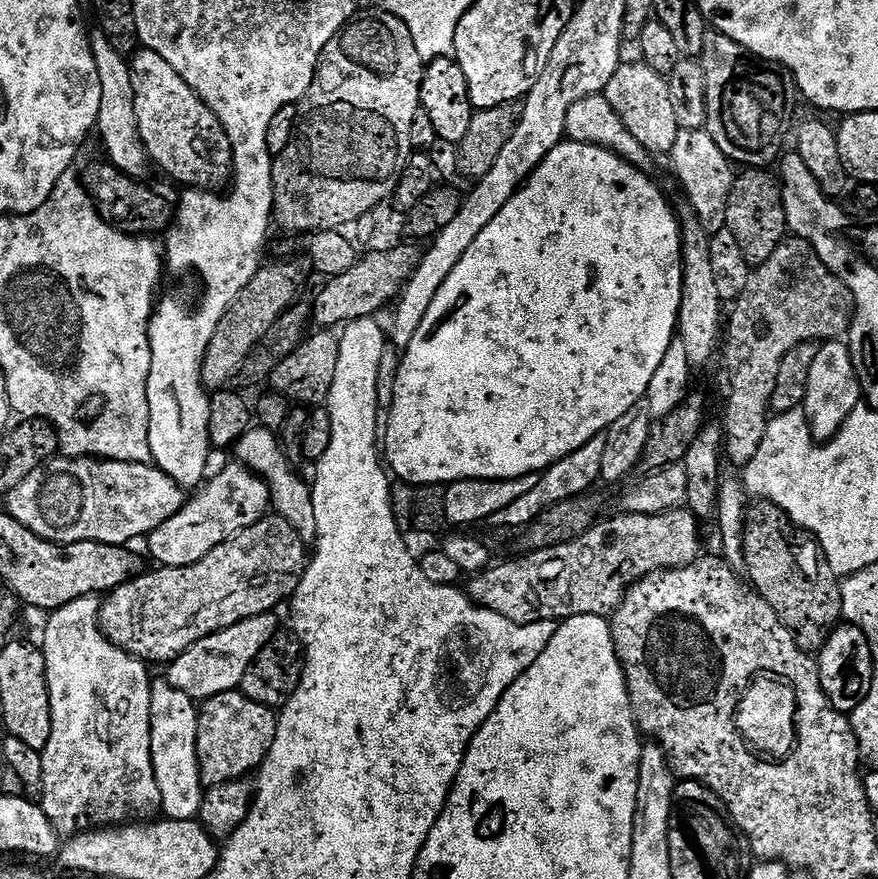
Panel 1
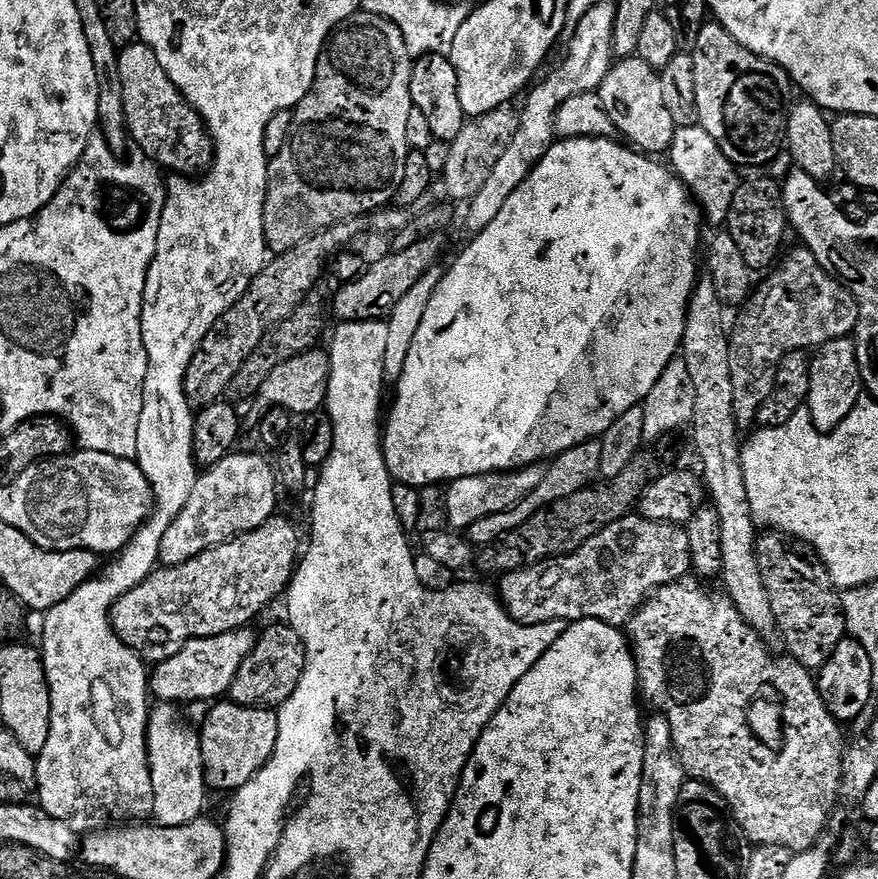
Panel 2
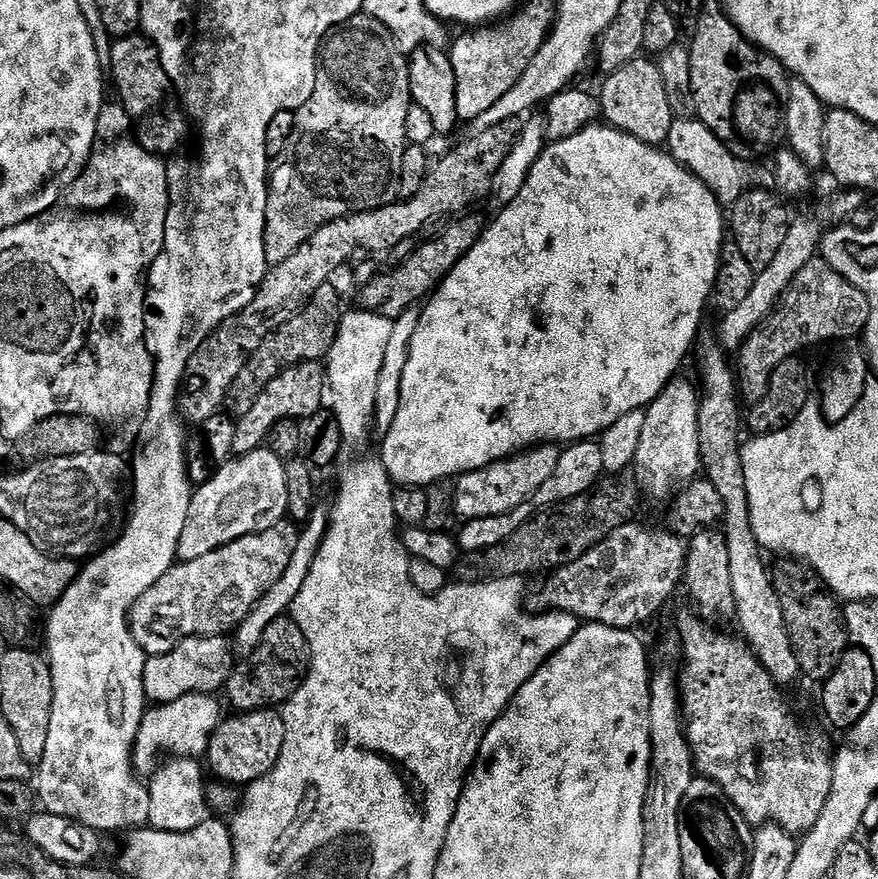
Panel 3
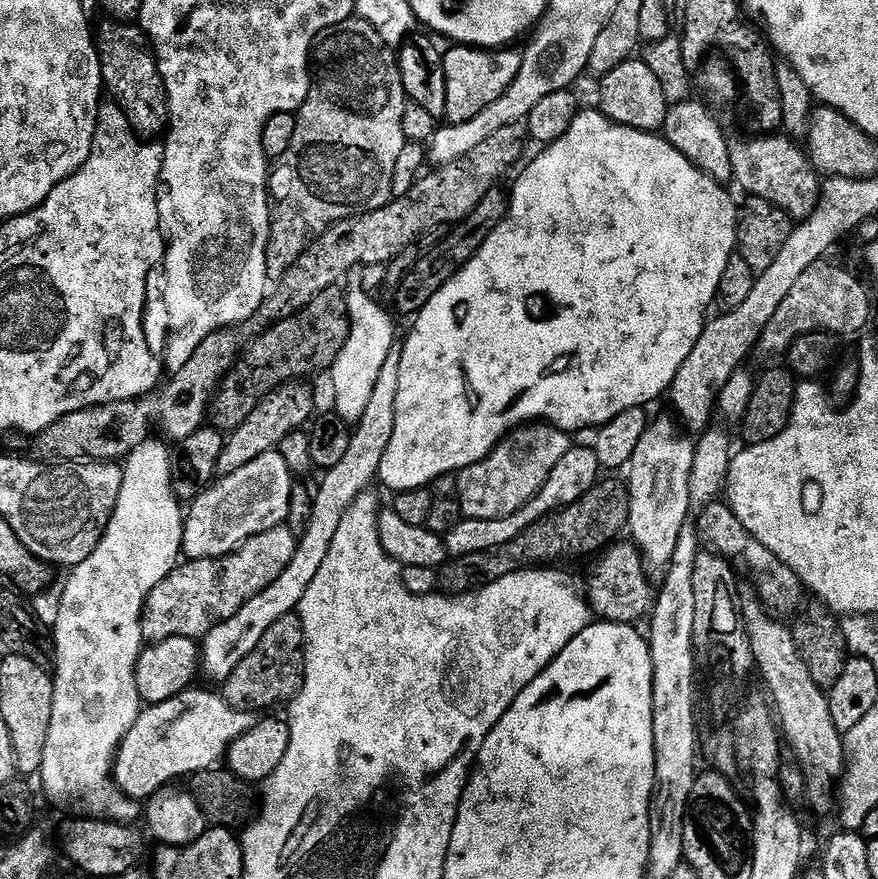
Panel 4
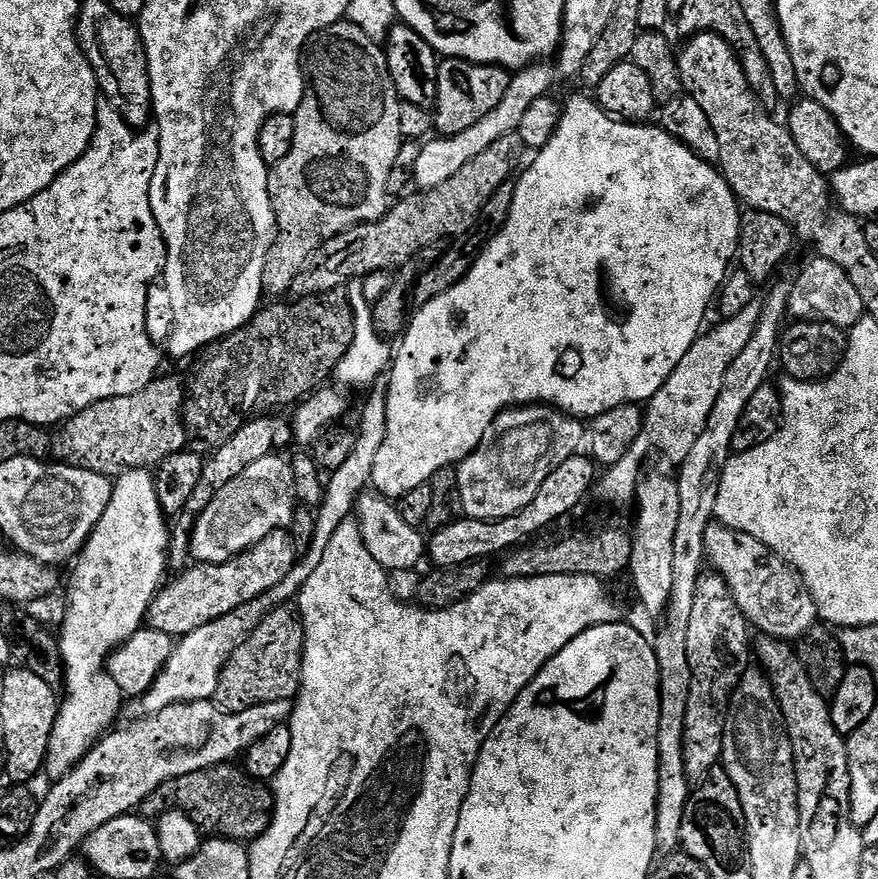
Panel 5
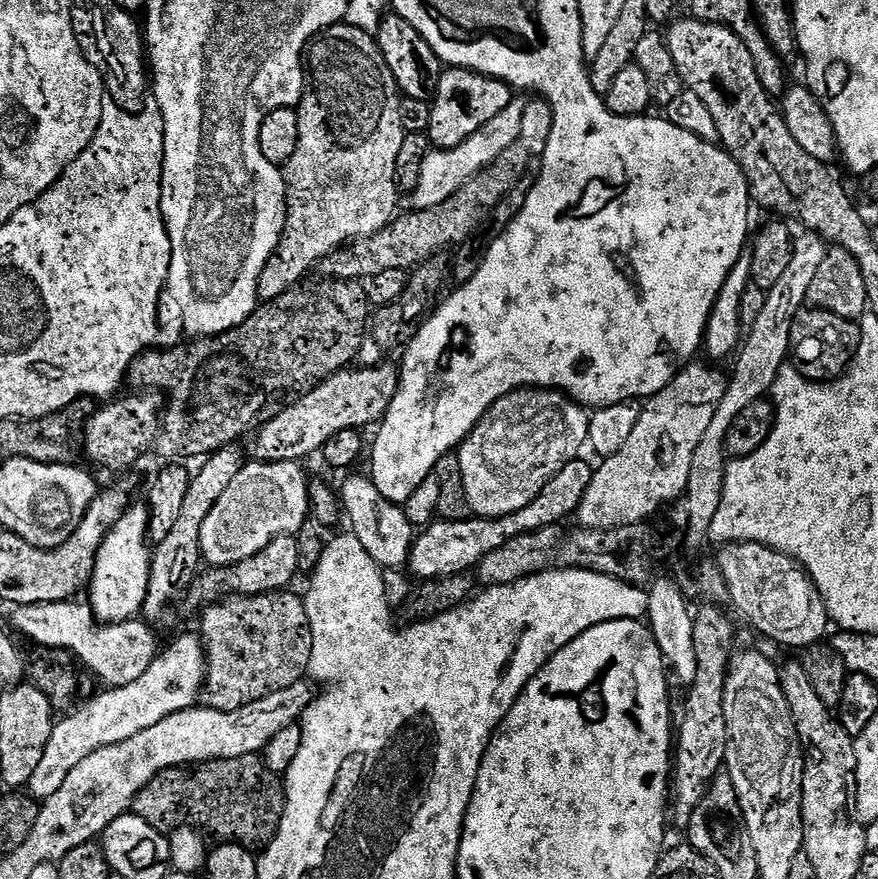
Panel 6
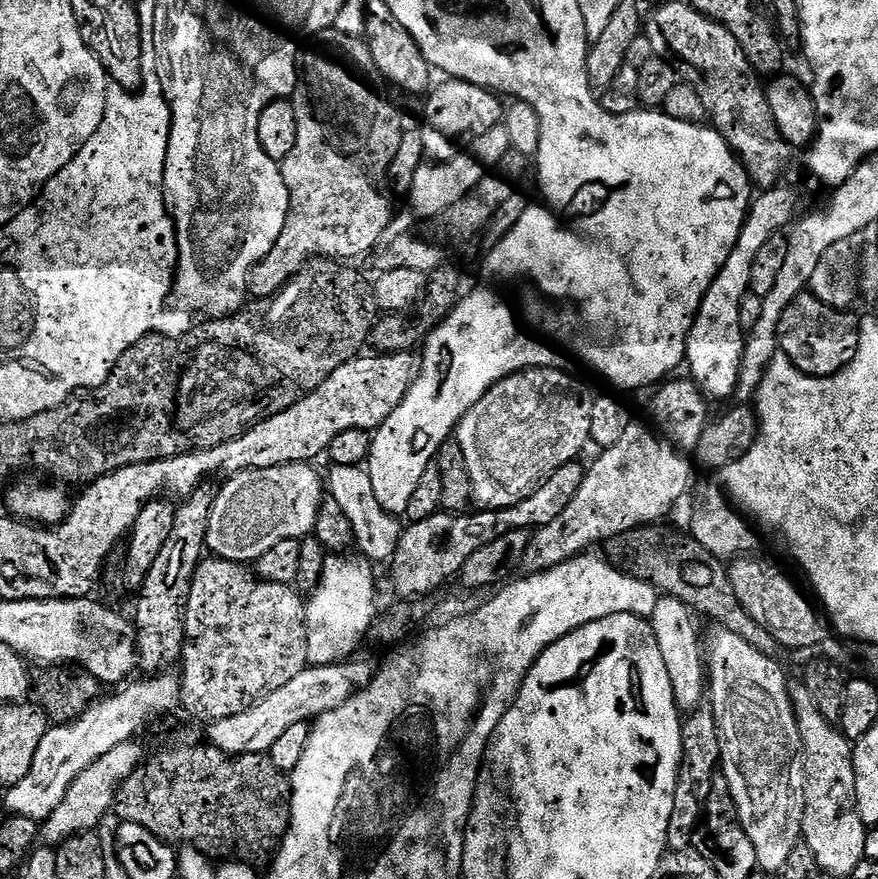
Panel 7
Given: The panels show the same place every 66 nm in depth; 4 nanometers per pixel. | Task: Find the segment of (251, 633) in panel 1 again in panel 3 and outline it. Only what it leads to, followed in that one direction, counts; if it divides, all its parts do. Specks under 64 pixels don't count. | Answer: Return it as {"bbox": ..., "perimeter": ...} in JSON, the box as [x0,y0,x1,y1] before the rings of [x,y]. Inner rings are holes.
{"bbox":[144,636,234,705],"perimeter":[[[190,636],[173,652],[149,656],[144,662],[144,695],[153,705],[169,704],[186,694],[216,694],[227,685],[234,667],[233,649],[224,636]]]}

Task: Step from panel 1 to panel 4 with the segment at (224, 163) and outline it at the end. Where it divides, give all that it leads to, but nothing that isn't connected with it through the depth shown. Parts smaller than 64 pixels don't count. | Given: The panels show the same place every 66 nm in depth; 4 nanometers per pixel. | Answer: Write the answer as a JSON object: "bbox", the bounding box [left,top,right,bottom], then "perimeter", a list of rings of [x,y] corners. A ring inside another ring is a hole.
{"bbox":[94,22,168,138],"perimeter":[[[107,22],[94,32],[96,52],[100,56],[100,69],[104,79],[104,87],[107,95],[126,114],[130,126],[141,138],[156,138],[163,133],[168,126],[168,95],[164,89],[164,79],[160,76],[160,68],[156,64],[154,49],[144,34],[143,28],[132,22]]]}

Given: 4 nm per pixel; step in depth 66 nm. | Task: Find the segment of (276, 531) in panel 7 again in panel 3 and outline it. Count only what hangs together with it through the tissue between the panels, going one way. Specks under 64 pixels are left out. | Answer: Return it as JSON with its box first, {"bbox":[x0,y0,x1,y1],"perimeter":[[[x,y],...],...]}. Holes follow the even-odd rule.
{"bbox":[176,446,287,561],"perimeter":[[[265,446],[255,448],[250,454],[236,456],[222,465],[205,484],[199,485],[193,491],[190,510],[186,518],[186,526],[182,526],[182,534],[178,538],[176,555],[181,561],[202,558],[202,554],[210,554],[238,538],[246,538],[255,532],[270,530],[279,520],[287,517],[287,490],[286,490],[286,470],[285,461],[271,452]]]}

